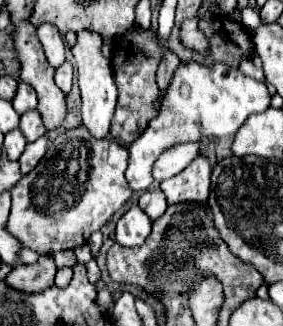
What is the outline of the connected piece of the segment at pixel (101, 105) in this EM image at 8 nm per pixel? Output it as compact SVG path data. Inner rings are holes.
M80 30L76 34L76 44L72 46L72 54L74 54L76 66L78 66L78 84L80 84L80 92L82 92L82 122L86 124L86 130L94 138L106 138L108 136L110 120L114 116L114 104L118 98L110 60L104 58L102 50L100 50L102 44L104 44L104 40L98 32Z

